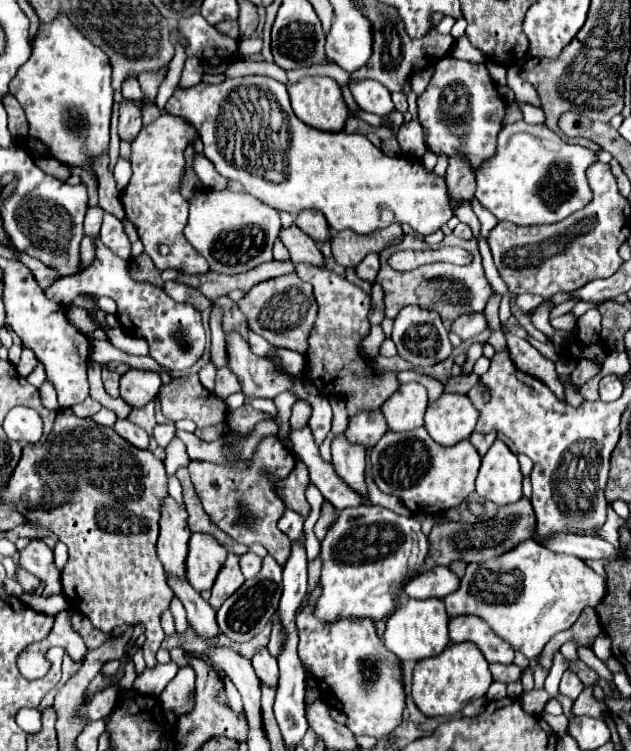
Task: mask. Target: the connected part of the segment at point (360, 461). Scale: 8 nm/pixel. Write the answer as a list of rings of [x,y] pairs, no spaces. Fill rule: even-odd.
[[[341,434],[333,440],[331,454],[333,454],[331,462],[335,466],[337,476],[341,476],[341,480],[345,480],[345,484],[359,496],[363,496],[365,504],[369,504],[365,484],[365,448],[349,444]]]

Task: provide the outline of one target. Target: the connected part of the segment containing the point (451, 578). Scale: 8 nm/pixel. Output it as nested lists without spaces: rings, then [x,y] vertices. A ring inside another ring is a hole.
[[[437,566],[429,572],[417,574],[403,588],[403,594],[409,598],[445,598],[457,588],[459,588],[459,578],[447,566]]]

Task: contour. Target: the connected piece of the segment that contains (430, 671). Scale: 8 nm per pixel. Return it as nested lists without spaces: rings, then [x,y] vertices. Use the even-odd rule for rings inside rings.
[[[473,642],[449,644],[449,648],[441,652],[441,656],[435,656],[433,660],[421,660],[415,664],[413,702],[425,716],[431,716],[431,714],[453,716],[453,714],[459,714],[467,702],[485,696],[491,682],[493,678],[489,672],[489,664]]]

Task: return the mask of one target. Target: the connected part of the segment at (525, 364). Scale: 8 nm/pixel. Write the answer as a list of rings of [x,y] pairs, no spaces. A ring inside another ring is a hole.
[[[505,334],[505,338],[507,338],[507,346],[511,350],[513,364],[519,370],[539,378],[543,384],[547,384],[553,390],[559,400],[566,401],[563,384],[559,382],[557,372],[555,372],[555,362],[541,356],[529,342],[525,342],[513,334]]]

